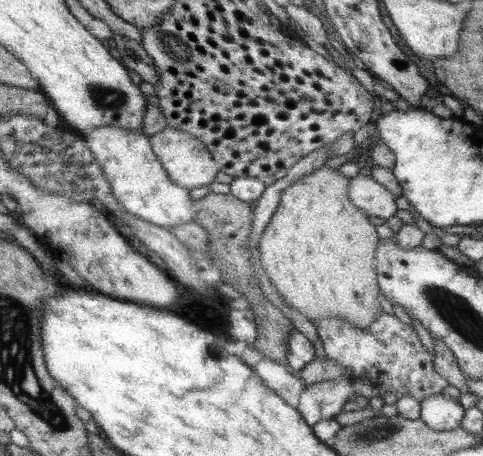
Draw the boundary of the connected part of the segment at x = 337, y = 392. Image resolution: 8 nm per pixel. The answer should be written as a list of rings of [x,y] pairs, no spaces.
[[[346,378],[314,384],[300,396],[296,410],[310,426],[335,418],[350,396],[356,395],[354,385],[352,380]]]

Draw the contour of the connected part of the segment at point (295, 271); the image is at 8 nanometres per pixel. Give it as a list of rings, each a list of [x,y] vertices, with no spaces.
[[[324,165],[285,188],[280,195],[278,208],[260,235],[258,251],[264,273],[270,277],[270,283],[276,287],[288,307],[304,314],[314,324],[320,319],[336,318],[348,321],[356,329],[368,329],[383,312],[378,299],[380,292],[375,260],[377,245],[381,239],[376,225],[368,219],[369,215],[356,208],[348,198],[349,182],[350,178]]]

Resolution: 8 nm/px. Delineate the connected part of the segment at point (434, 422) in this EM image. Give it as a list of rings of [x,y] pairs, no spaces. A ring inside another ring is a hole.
[[[442,394],[421,401],[421,417],[430,428],[438,432],[451,431],[461,426],[466,407],[458,400]]]

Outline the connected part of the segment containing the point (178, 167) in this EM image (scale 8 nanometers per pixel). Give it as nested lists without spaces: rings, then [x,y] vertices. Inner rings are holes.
[[[166,128],[149,137],[154,154],[160,159],[161,165],[168,176],[177,185],[188,190],[209,185],[219,172],[219,164],[212,158],[205,144],[187,132]]]

